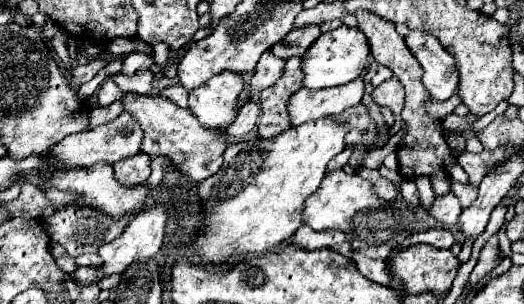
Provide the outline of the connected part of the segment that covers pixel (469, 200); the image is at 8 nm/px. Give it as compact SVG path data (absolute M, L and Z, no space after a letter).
M451 181L451 191L457 195L457 199L461 201L463 209L471 207L475 203L475 199L477 199L477 193L479 193L477 187L463 185L463 183L457 183L457 181Z

